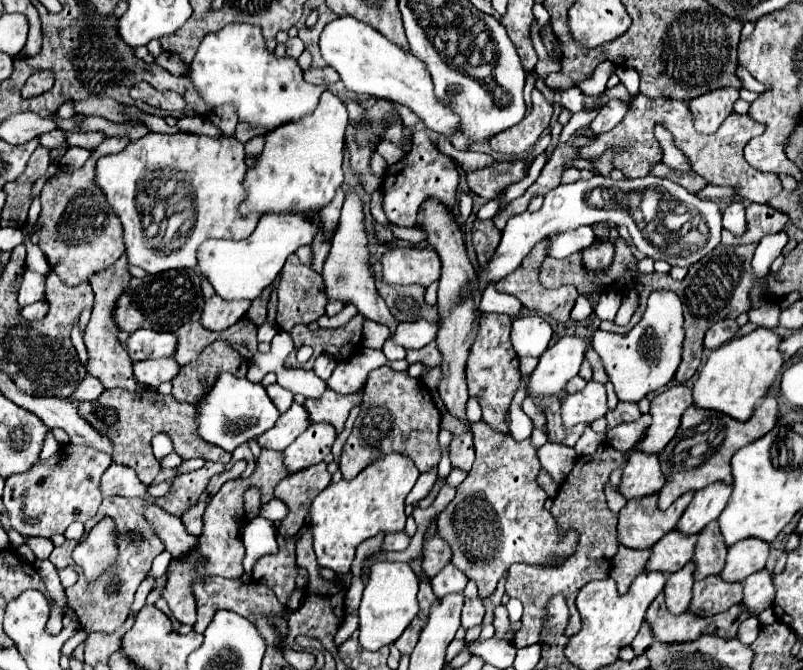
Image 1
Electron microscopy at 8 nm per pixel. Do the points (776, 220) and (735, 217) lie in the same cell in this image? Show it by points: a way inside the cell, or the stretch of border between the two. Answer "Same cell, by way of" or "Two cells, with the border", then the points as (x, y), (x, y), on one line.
Two cells, with the border (722, 228), (725, 230), (729, 230), (729, 232), (732, 232), (737, 236), (744, 234), (747, 225), (746, 208)

